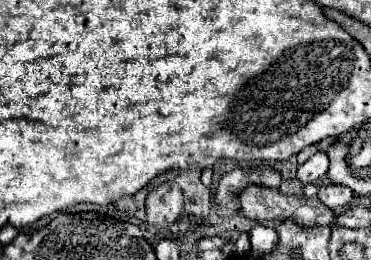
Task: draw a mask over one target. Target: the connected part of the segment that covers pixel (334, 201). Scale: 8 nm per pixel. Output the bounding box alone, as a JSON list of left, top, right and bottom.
[318,185,352,209]

